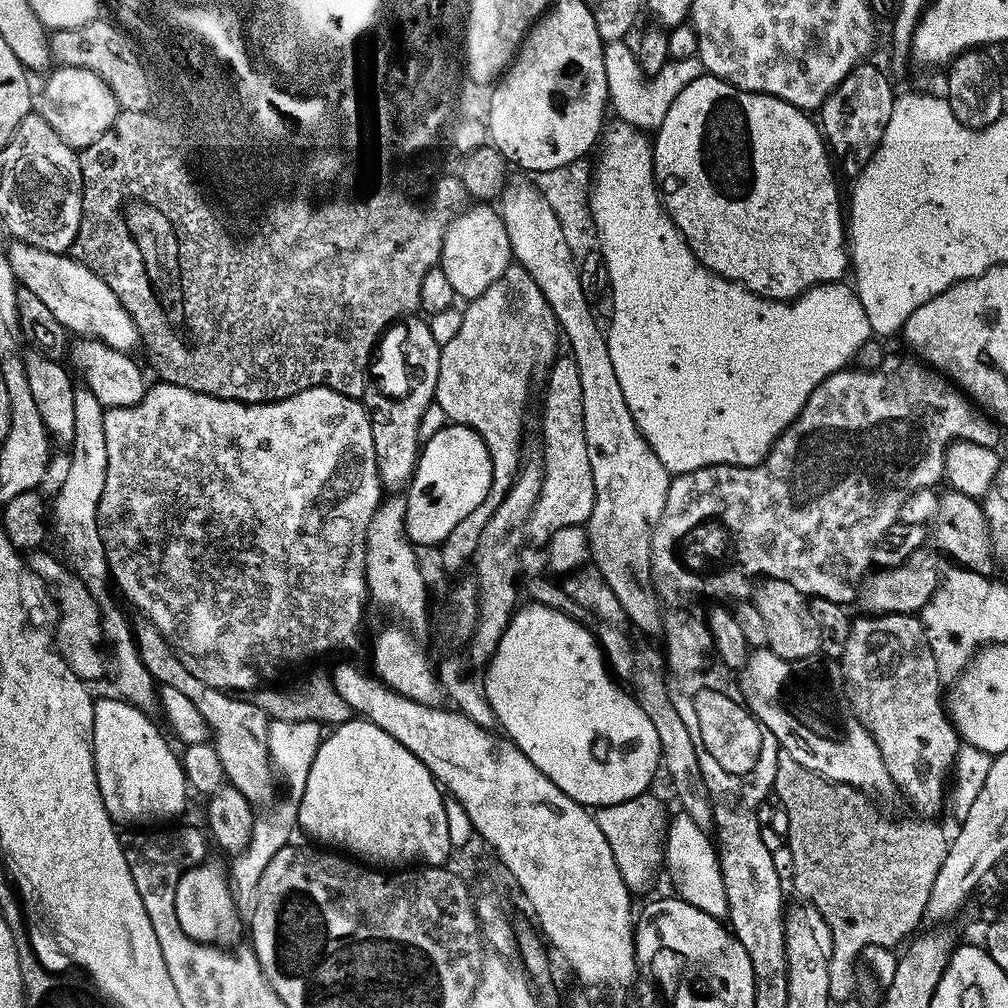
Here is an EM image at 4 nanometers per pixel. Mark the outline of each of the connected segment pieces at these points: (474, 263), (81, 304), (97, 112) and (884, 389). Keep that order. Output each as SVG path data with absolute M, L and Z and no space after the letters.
M492 206L472 207L465 207L459 216L448 223L438 265L449 279L455 295L460 298L464 296L465 301L481 296L514 260L510 238L506 234L506 226L499 211Z
M13 239L8 244L8 257L17 285L30 290L30 294L34 294L69 333L77 332L77 337L101 340L106 346L126 353L131 353L132 347L141 343L139 331L122 302L102 278L72 259L71 255L47 252L23 240Z
M56 66L48 74L38 112L60 135L62 142L81 150L90 146L89 139L102 135L115 125L118 119L116 96L97 72L88 67Z
M888 354L876 368L855 370L856 372L841 370L827 376L812 391L810 398L806 398L806 406L802 406L791 426L772 443L772 448L762 463L749 468L739 468L736 464L715 464L671 477L668 486L668 523L677 537L684 536L684 549L679 549L679 559L683 563L685 560L694 571L704 575L698 586L701 593L715 592L718 598L726 598L724 600L728 602L747 601L756 584L762 583L763 580L775 582L795 578L797 581L805 580L809 584L807 587L813 593L816 591L820 598L839 597L840 587L847 580L858 579L879 558L880 547L883 546L888 531L902 520L904 505L908 499L922 488L935 489L938 485L936 483L945 479L946 450L955 441L969 440L983 448L996 448L999 445L1002 428L989 413L973 403L947 376L933 370L927 363L908 356Z

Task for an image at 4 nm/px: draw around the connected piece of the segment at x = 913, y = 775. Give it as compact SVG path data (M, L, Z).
M890 612L868 616L851 621L852 629L842 647L842 661L845 664L842 672L846 677L847 687L852 687L851 711L874 738L888 771L889 781L893 785L896 783L921 808L921 813L934 814L932 812L938 811L944 800L944 783L950 780L950 773L957 763L958 732L953 721L946 715L946 704L940 701L942 671L935 664L924 622L919 615Z

